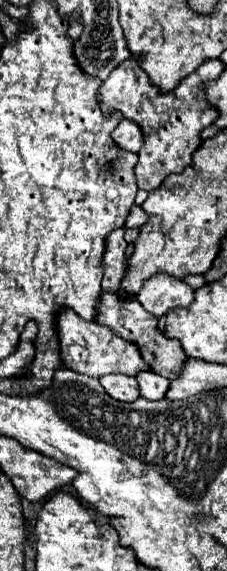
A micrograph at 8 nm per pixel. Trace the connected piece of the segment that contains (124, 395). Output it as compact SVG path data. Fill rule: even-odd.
M112 373L108 377L100 377L100 383L102 383L102 387L108 391L108 395L112 399L130 403L130 401L136 401L140 397L140 389L138 389L134 377Z

